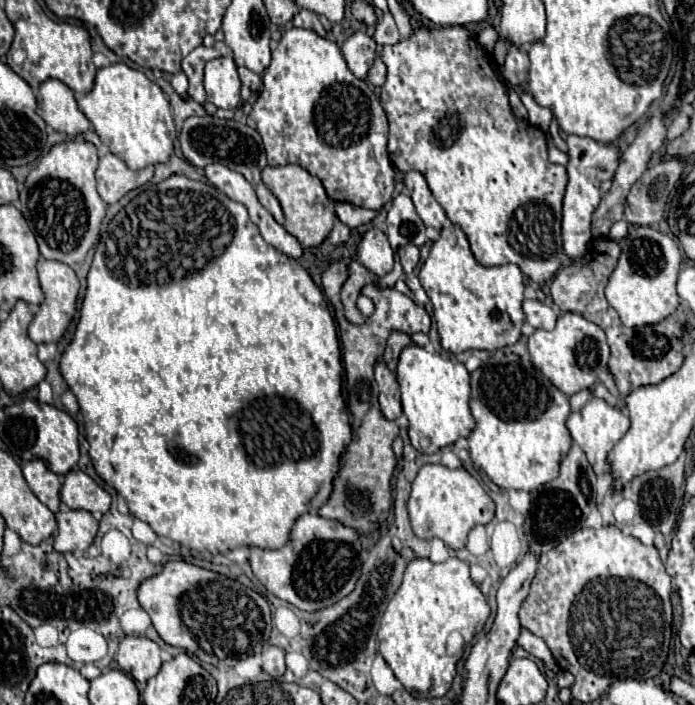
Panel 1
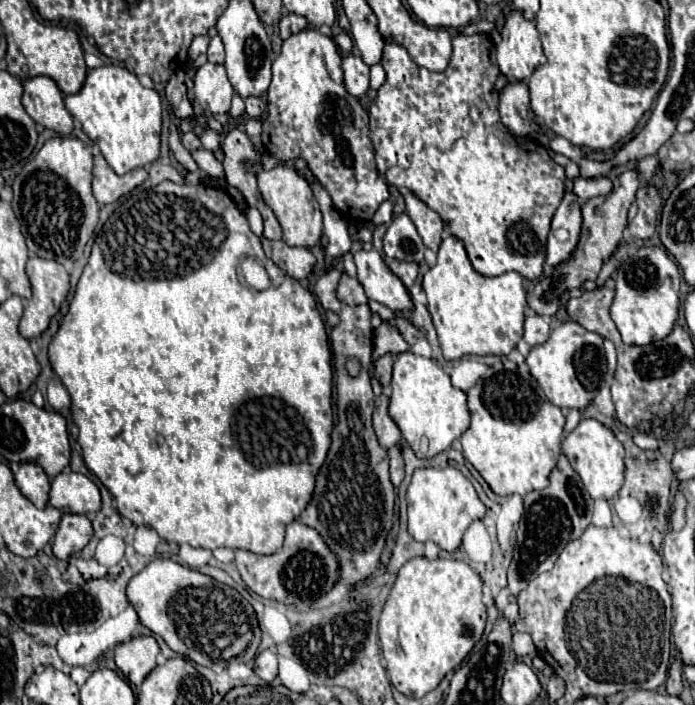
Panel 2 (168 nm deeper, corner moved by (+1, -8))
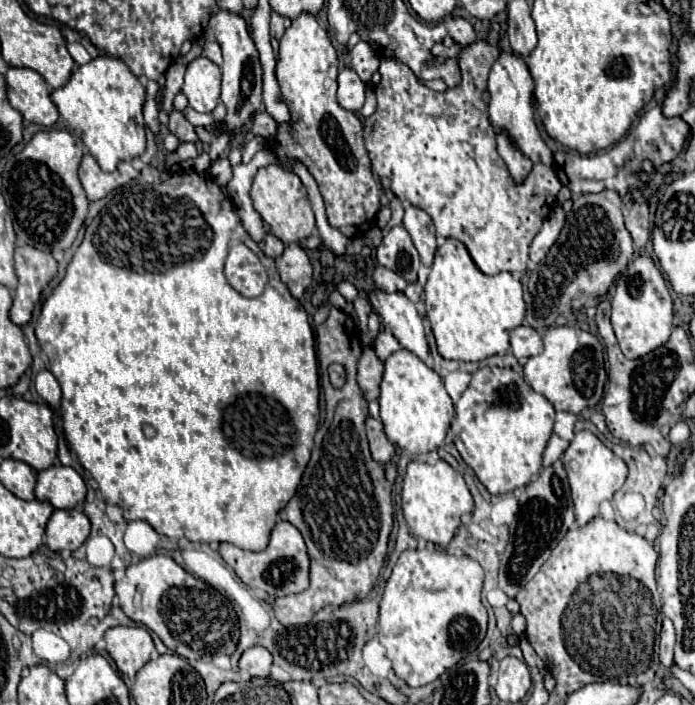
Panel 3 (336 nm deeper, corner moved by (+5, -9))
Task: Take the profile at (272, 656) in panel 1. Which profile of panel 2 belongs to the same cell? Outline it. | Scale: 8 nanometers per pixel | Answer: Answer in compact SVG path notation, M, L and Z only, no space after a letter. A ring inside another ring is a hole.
M263 650L257 658L255 658L255 666L253 666L255 674L259 678L263 678L267 684L271 684L277 678L277 654L275 650Z

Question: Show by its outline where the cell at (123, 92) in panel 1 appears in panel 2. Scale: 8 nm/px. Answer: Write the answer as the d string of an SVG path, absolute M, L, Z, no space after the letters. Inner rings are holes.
M101 66L101 68L89 70L83 88L77 94L65 96L65 106L71 112L71 116L81 122L87 136L99 146L101 154L105 156L105 160L109 162L109 166L117 174L127 174L127 172L141 168L145 164L151 164L159 158L161 126L163 126L163 118L161 118L163 110L161 110L159 94L155 90L145 88L137 80L137 76L133 72L129 72L127 68L123 68L123 66Z

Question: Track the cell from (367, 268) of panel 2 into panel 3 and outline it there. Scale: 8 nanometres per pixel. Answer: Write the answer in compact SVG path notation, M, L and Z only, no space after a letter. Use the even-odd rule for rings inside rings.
M373 289L371 305L381 317L383 327L395 335L401 347L415 353L421 361L429 357L423 319L417 313L415 305L403 293L381 293L379 289Z

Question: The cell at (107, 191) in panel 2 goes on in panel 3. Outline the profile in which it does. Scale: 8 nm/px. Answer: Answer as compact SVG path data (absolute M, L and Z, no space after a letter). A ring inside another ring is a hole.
M89 153L83 155L81 165L79 165L79 179L81 179L81 185L83 185L89 201L97 201L97 199L105 197L115 187L125 185L127 181L135 179L137 175L139 175L139 171L133 169L133 165L127 161L121 161L113 173L105 173L105 171L101 171L99 165L95 165L95 159Z

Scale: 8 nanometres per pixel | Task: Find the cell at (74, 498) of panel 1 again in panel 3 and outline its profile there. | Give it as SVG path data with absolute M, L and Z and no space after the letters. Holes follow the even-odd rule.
M53 465L37 473L35 497L49 501L55 509L73 509L77 503L85 501L85 481L73 467Z

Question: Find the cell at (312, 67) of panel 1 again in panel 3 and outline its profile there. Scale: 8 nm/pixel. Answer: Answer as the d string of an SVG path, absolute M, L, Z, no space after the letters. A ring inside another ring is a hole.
M301 13L297 19L293 19L291 27L281 37L279 47L279 61L277 61L277 81L281 85L283 101L289 105L293 129L279 129L277 137L273 139L271 147L285 157L299 159L309 173L315 177L319 191L325 201L327 219L329 225L339 229L345 237L361 237L365 231L369 231L375 225L377 211L381 207L381 187L375 183L371 173L371 161L367 157L367 149L363 145L363 125L355 113L349 113L337 105L335 93L337 93L337 51L323 27L319 27L317 17L311 13Z

